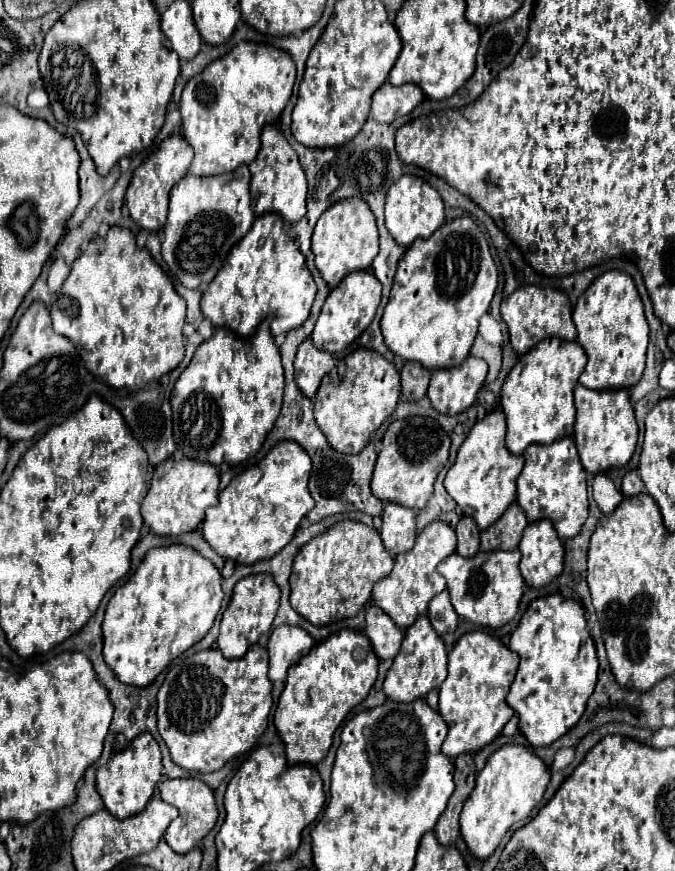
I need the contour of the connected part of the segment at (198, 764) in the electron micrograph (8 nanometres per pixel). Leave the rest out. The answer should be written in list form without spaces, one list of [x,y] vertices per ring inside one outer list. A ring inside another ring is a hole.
[[[253,645],[241,659],[225,659],[219,649],[207,649],[177,661],[167,671],[165,681],[157,693],[157,727],[171,751],[171,759],[181,769],[199,773],[219,771],[229,759],[249,751],[257,743],[267,727],[267,717],[273,705],[267,669],[267,649],[263,649],[261,645]]]

